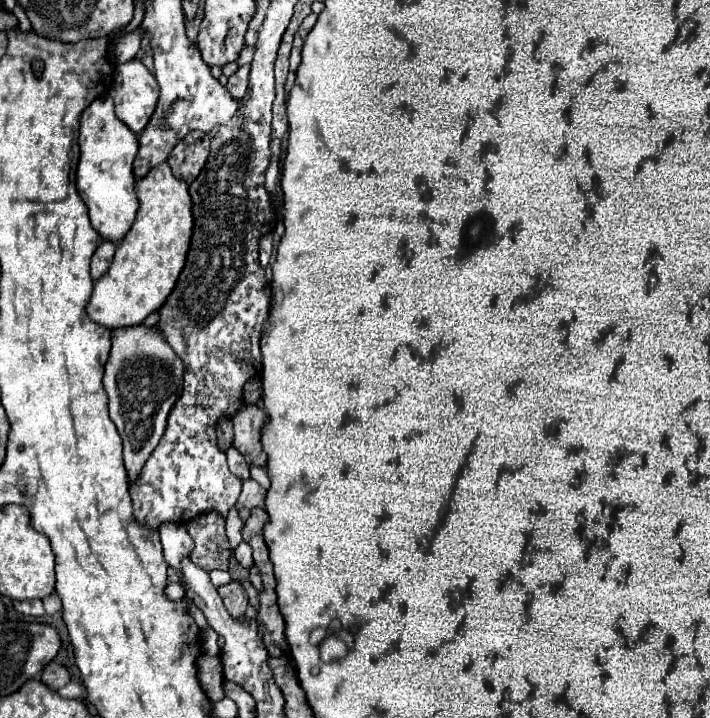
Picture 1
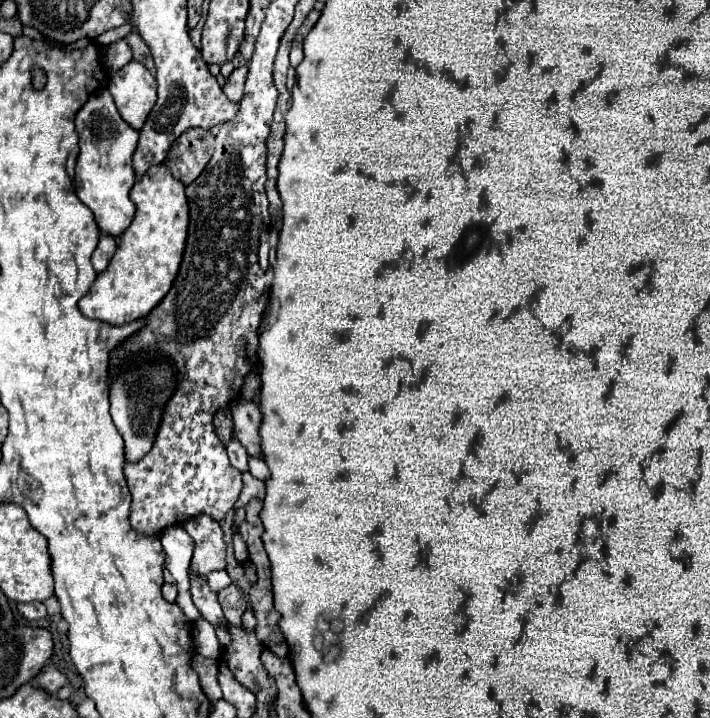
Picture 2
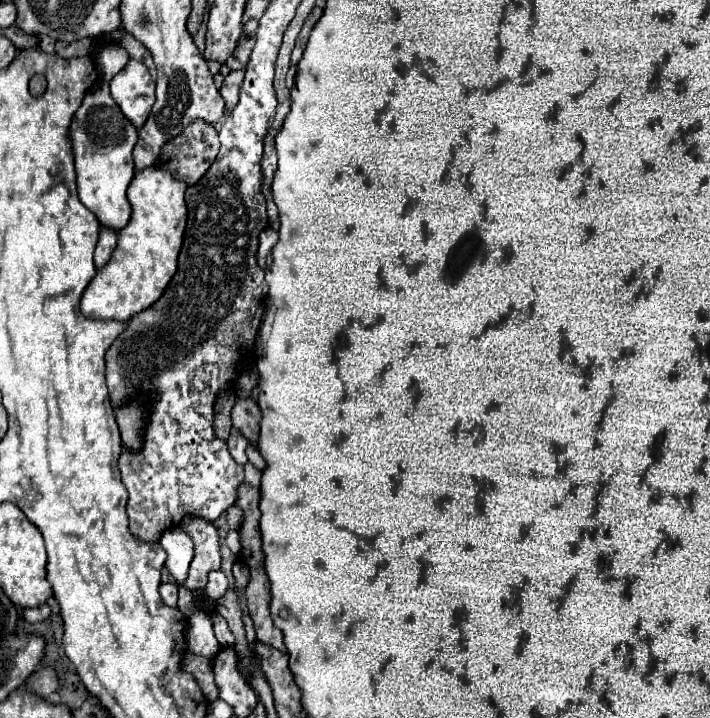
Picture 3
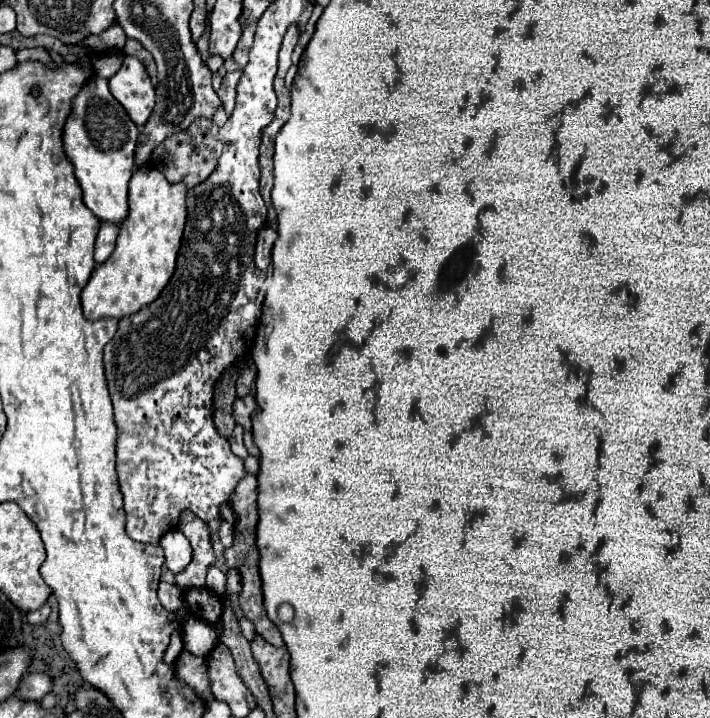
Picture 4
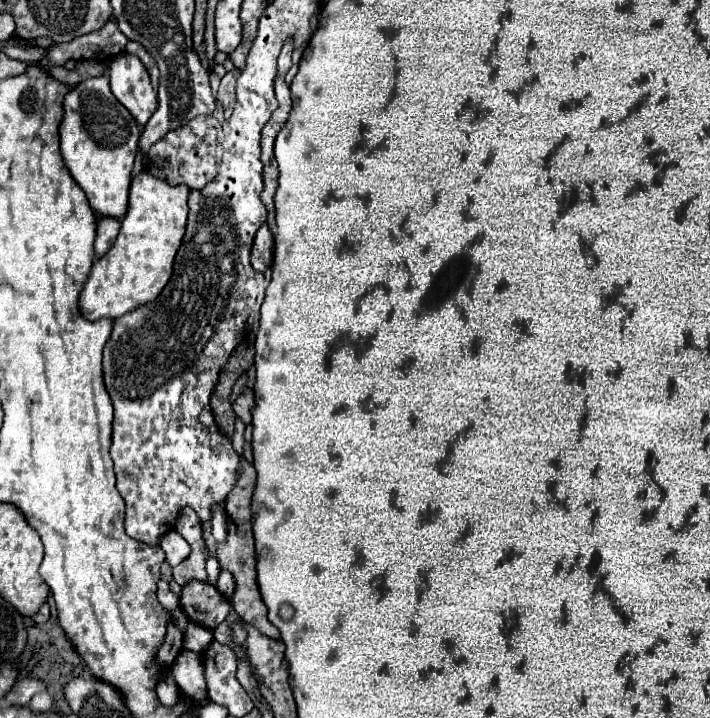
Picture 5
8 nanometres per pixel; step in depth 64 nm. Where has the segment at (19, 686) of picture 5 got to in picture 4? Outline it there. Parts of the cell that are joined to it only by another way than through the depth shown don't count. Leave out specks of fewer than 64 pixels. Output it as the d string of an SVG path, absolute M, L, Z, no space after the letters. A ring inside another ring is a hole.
M34 672L34 674L26 674L16 690L16 698L20 700L40 700L44 694L48 694L52 688L50 676L44 672Z

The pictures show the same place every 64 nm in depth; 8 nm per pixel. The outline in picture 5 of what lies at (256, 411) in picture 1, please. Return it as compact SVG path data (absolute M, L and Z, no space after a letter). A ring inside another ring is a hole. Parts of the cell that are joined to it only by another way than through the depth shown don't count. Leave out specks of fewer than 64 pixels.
M244 386L240 396L232 404L236 416L240 416L244 424L250 424L250 408L252 408L252 404L254 404L254 394L252 394L252 390L248 386Z

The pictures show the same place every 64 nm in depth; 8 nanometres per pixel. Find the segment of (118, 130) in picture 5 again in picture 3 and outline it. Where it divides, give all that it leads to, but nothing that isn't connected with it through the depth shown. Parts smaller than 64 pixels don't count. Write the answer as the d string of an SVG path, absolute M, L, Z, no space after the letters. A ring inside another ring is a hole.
M98 80L86 94L70 124L70 144L76 164L76 184L80 202L96 214L102 226L120 230L130 220L130 204L126 188L134 176L132 148L138 132L130 120L120 112L118 104L108 92L108 82Z

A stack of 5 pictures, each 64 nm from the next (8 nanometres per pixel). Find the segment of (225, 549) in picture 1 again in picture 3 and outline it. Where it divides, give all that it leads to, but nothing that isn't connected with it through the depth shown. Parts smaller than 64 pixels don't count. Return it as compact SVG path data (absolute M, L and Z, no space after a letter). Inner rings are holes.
M186 516L180 522L180 528L194 542L194 560L190 564L188 578L184 580L184 588L194 592L206 586L208 572L220 568L220 552L218 552L218 532L212 522L200 520L196 516Z

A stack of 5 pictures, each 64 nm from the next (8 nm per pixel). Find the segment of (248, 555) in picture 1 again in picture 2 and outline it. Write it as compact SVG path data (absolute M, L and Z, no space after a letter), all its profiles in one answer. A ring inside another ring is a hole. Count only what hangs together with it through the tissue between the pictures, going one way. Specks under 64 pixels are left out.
M234 534L234 536L232 536L232 546L234 546L234 556L236 556L236 560L238 560L238 562L246 562L246 560L248 560L248 548L246 548L246 544L244 544L244 540L242 540L240 534Z

